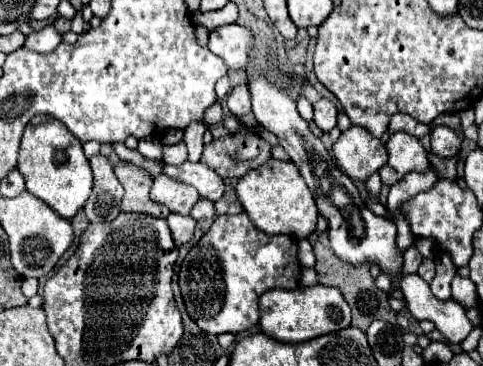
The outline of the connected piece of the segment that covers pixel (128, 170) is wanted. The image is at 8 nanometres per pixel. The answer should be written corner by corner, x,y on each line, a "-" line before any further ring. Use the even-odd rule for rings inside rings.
119,162
115,166
117,180
125,188
125,196
121,202
121,212
139,212
149,214
155,218
167,218
169,210
167,206
157,204
149,197
153,179
147,170
131,164
131,162

